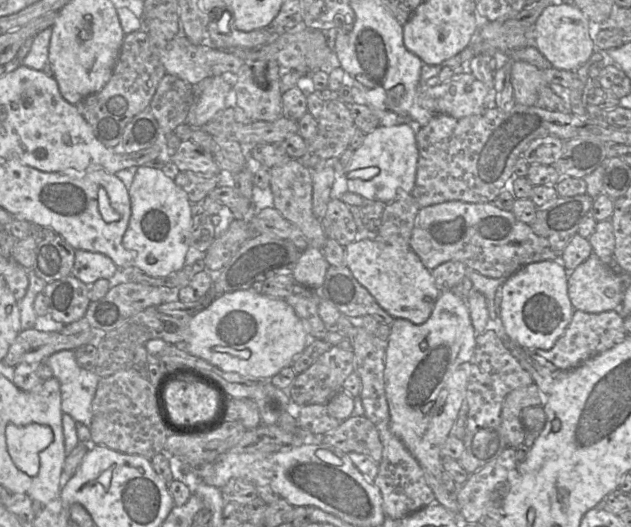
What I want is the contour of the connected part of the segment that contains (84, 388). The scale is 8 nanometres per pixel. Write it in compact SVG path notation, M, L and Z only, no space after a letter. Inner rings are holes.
M73 350L58 351L43 363L51 368L54 378L59 381L63 413L90 428L92 402L100 377L94 371L80 368Z

